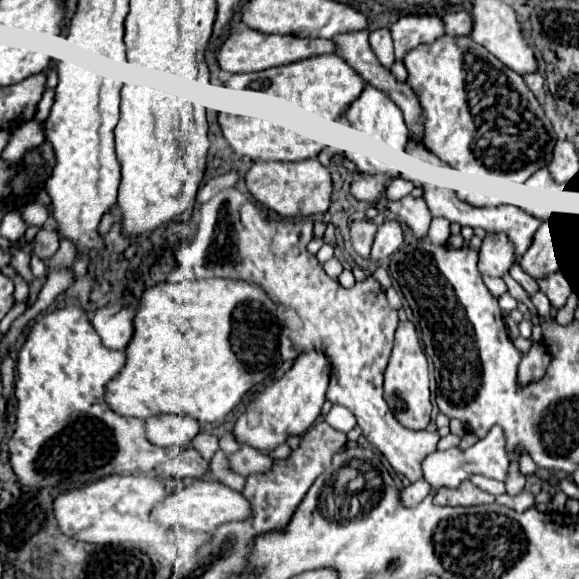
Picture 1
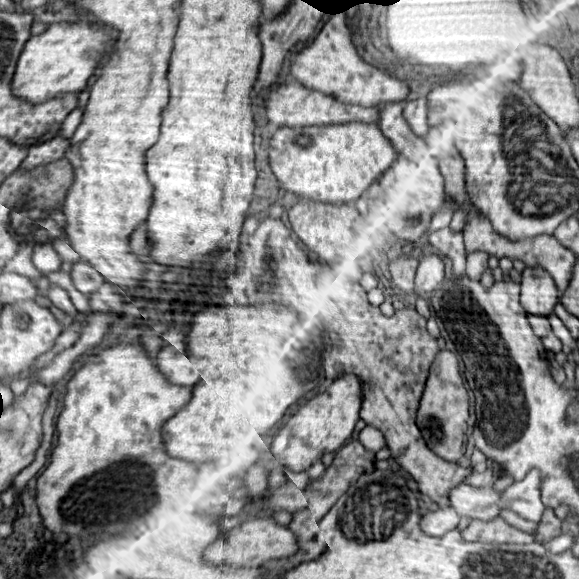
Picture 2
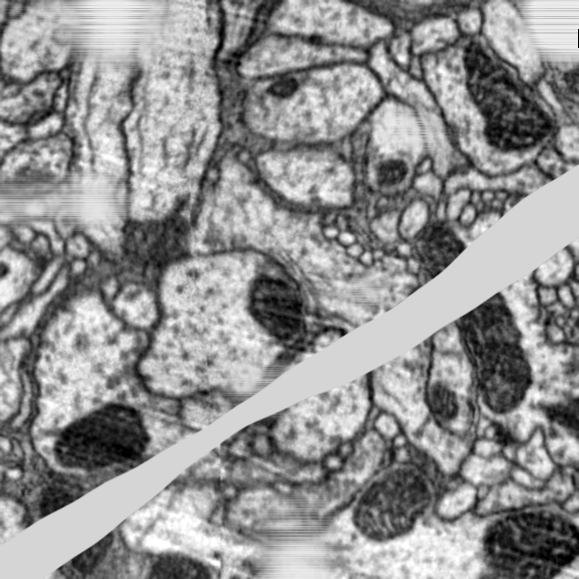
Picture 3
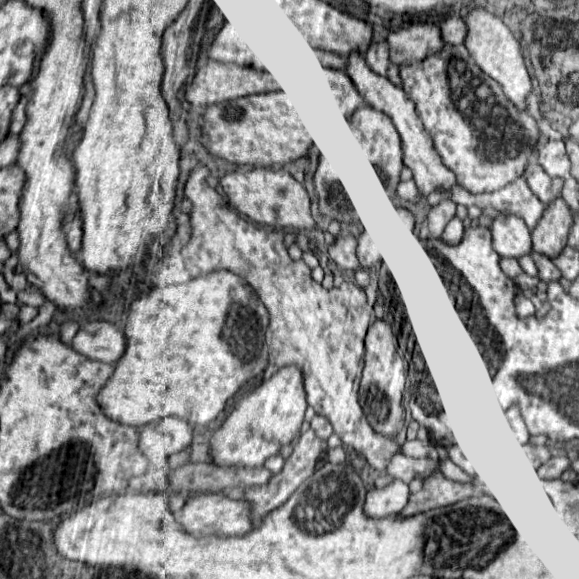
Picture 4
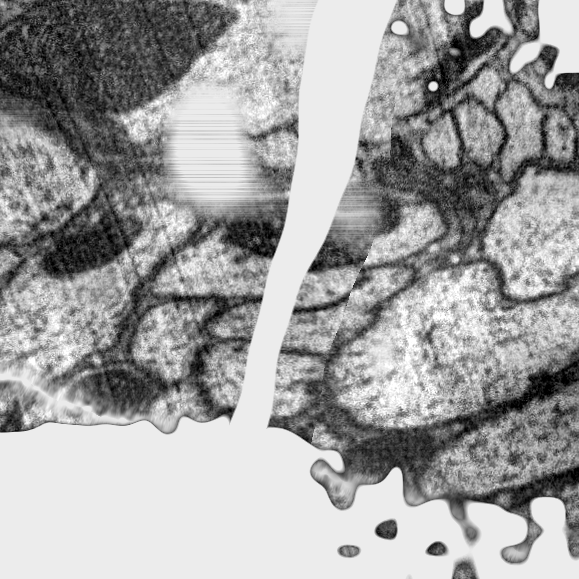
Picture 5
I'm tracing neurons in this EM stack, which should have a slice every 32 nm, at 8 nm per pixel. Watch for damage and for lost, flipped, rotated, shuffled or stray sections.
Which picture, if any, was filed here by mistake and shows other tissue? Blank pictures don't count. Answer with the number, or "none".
5

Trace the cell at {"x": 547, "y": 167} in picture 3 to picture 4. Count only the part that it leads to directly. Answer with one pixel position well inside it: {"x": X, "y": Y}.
{"x": 547, "y": 189}

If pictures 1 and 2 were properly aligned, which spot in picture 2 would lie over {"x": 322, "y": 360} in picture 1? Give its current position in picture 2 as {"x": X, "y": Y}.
{"x": 360, "y": 379}

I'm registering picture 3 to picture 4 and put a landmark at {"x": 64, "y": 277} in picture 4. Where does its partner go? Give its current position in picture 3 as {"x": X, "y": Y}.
{"x": 111, "y": 230}

